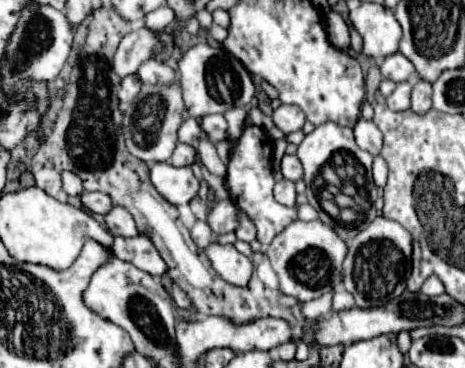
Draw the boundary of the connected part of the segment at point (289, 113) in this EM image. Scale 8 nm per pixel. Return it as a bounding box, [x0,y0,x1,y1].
[273,105,305,135]

